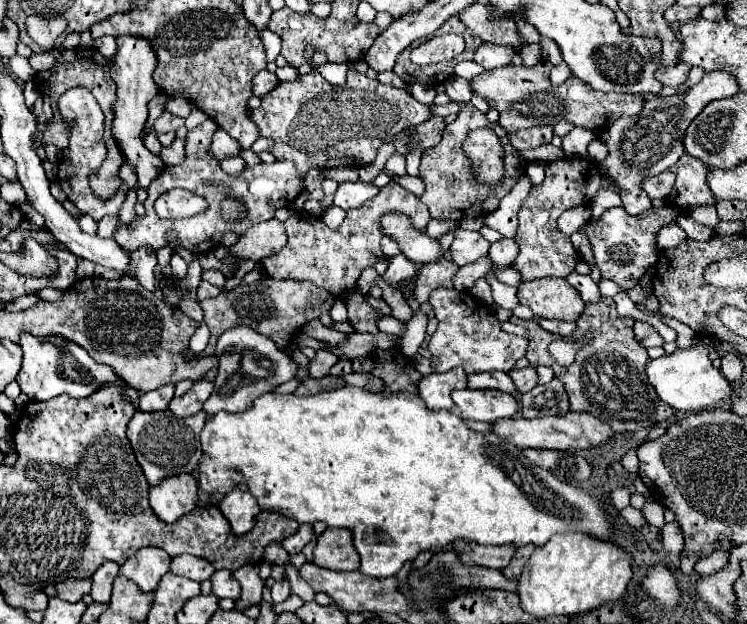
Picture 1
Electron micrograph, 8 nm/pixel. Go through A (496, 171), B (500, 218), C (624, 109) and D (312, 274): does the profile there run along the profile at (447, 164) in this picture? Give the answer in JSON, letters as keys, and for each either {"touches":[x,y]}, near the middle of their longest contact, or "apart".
{"A":{"touches":[468,158]},"B":{"touches":[504,196]},"C":{"touches":[503,127]},"D":{"touches":[425,206]}}

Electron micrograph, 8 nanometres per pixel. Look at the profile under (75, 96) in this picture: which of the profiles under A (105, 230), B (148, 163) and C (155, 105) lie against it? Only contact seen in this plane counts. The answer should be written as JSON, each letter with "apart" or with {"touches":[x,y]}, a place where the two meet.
{"A":{"touches":[107,215]},"B":{"touches":[134,171]},"C":"apart"}

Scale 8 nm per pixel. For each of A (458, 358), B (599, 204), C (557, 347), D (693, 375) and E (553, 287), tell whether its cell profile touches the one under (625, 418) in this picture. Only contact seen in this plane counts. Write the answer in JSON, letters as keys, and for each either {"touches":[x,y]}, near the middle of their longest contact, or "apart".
{"A":{"touches":[527,345]},"B":"apart","C":{"touches":[557,359]},"D":{"touches":[655,389]},"E":{"touches":[581,313]}}

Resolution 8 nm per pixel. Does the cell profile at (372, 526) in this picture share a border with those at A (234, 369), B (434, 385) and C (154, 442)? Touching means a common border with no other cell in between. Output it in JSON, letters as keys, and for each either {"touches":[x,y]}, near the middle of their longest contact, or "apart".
{"A":{"touches":[245,409]},"B":{"touches":[434,409]},"C":{"touches":[200,442]}}

